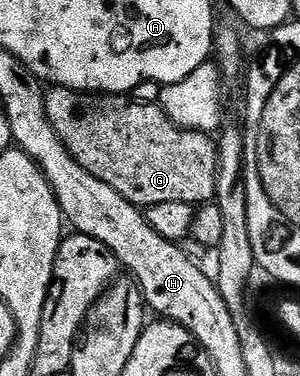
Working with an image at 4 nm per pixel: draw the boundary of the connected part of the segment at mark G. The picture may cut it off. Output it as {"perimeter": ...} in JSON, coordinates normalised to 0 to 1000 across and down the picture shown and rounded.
{"perimeter":[[[200,234],[197,282],[167,293],[163,319],[230,412],[297,465],[390,508],[430,543],[500,551],[523,540],[617,540],[640,551],[717,524],[720,388],[703,364],[660,348],[613,348],[557,319],[527,277],[473,279],[410,253],[307,253]]]}

